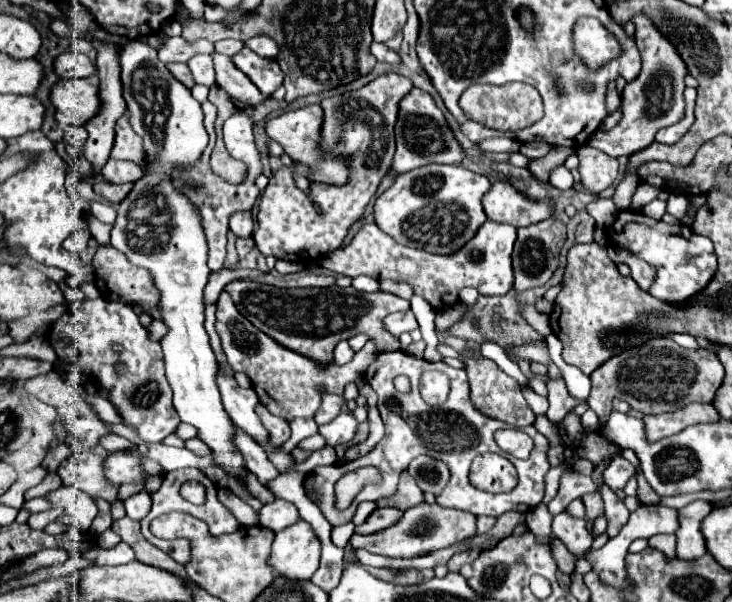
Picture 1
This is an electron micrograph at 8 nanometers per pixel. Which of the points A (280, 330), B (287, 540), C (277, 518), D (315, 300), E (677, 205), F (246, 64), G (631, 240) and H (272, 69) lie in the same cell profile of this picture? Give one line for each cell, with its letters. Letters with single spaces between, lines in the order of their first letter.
A D
B
C
E
F H
G

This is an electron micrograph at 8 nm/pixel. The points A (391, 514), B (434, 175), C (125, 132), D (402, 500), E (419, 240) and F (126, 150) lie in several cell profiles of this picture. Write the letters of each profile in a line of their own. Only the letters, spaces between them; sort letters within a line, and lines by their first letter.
A
B E
C F
D

